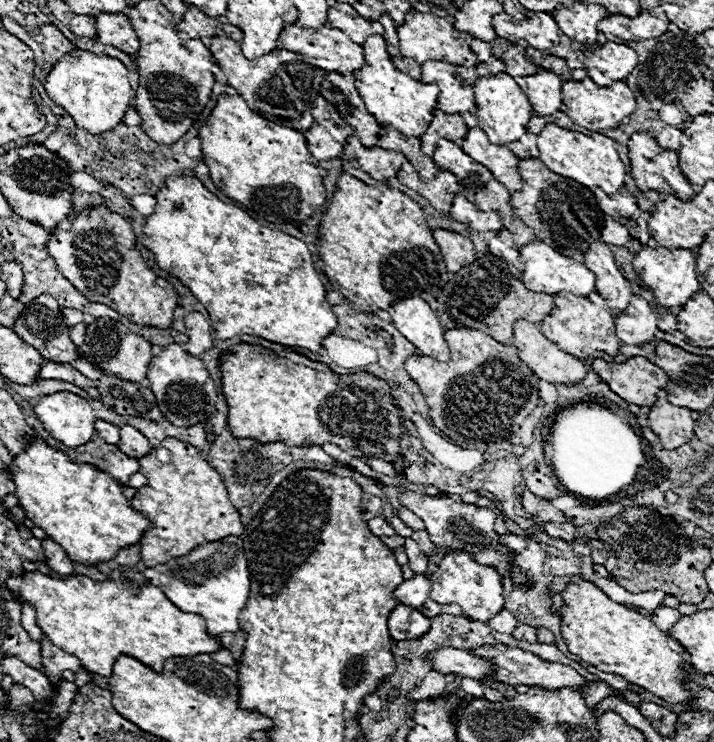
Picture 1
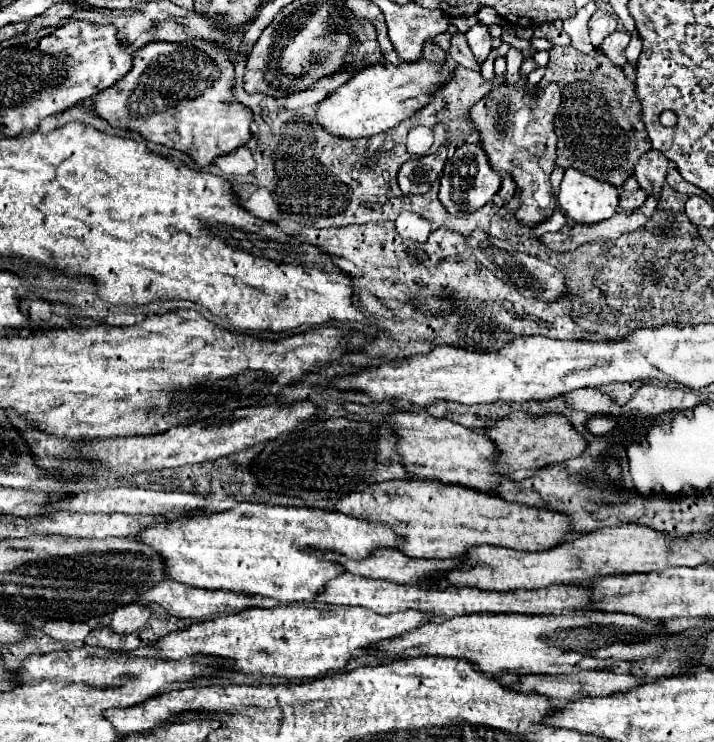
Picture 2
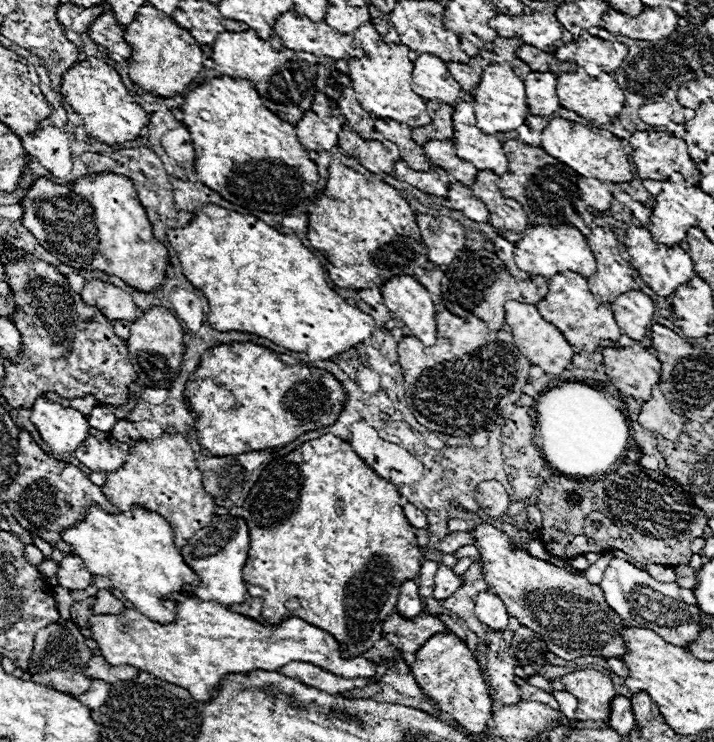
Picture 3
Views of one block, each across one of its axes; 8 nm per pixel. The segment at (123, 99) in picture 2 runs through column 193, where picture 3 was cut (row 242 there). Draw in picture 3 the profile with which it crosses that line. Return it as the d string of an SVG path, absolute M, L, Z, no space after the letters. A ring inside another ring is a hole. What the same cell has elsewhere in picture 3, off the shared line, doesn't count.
M102 172L66 186L38 178L20 206L24 208L22 224L46 250L54 252L62 264L118 276L140 292L152 292L166 278L168 252L154 238L146 210L134 192L134 184L126 176Z

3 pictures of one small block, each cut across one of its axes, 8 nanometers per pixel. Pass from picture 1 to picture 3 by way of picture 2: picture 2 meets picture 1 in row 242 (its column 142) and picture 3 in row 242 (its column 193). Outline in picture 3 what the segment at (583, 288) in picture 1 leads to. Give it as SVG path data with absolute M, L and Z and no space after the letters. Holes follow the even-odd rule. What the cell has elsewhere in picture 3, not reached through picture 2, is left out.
M534 226L524 232L524 238L516 242L516 264L520 270L532 276L556 276L558 272L576 272L590 278L596 272L596 258L586 238L574 226Z

